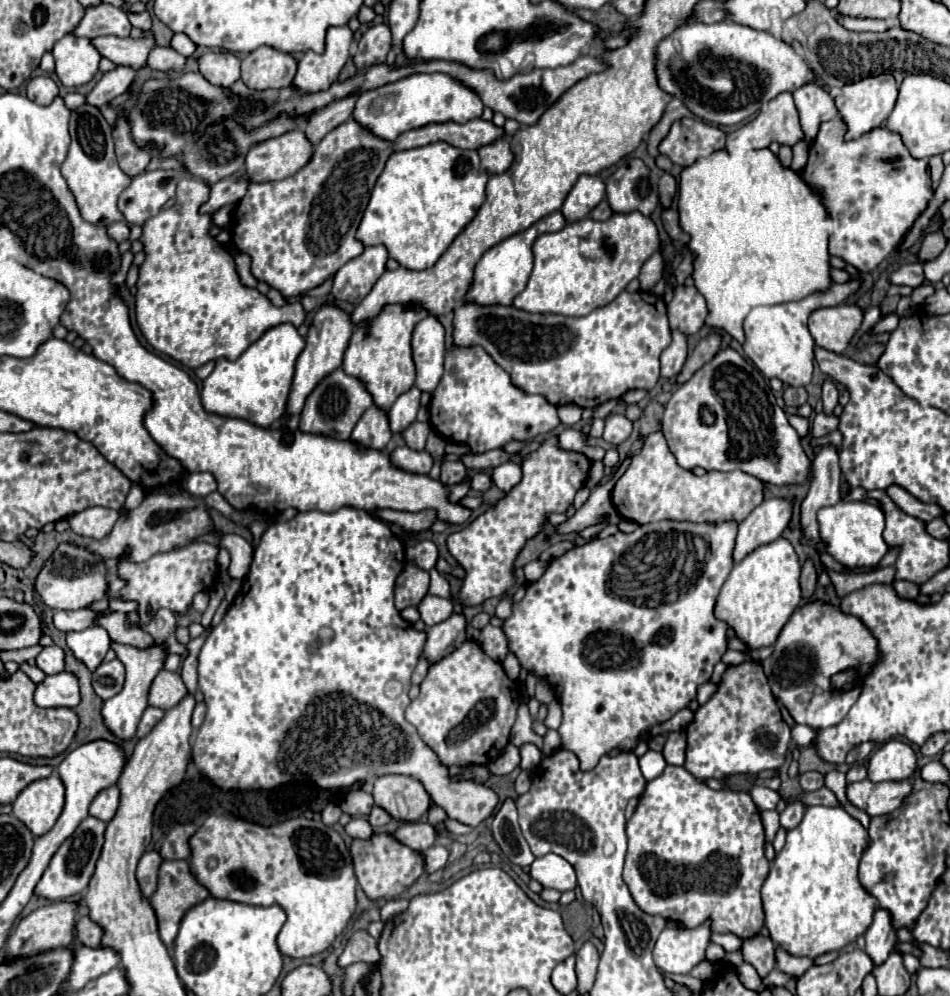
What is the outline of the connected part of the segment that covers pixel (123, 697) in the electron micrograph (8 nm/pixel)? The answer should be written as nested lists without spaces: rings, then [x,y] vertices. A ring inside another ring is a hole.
[[[111,640],[111,648],[115,650],[117,658],[125,664],[125,670],[127,670],[127,678],[125,678],[125,686],[123,690],[105,700],[103,702],[103,708],[101,708],[101,714],[103,714],[103,722],[105,722],[105,728],[119,740],[123,742],[129,742],[135,738],[135,730],[137,730],[137,724],[139,724],[139,718],[143,714],[143,710],[147,708],[147,692],[149,692],[149,686],[153,682],[153,678],[157,676],[157,672],[163,668],[163,662],[165,662],[165,650],[163,646],[149,646],[145,650],[137,650],[133,646],[125,646],[125,644],[119,644],[119,642],[113,642]]]

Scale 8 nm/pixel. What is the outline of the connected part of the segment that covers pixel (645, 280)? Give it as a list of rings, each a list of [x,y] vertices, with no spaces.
[[[657,252],[643,264],[639,282],[641,282],[643,290],[651,290],[661,278],[663,278],[663,256],[661,256],[661,252]]]

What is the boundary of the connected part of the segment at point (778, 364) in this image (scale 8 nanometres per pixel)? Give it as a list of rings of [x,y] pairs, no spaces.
[[[859,282],[831,284],[831,288],[827,288],[825,292],[813,292],[807,298],[797,300],[797,302],[753,308],[753,312],[749,312],[749,316],[745,320],[743,350],[745,350],[747,358],[753,360],[753,364],[763,372],[765,378],[779,378],[787,386],[807,386],[811,382],[813,364],[815,364],[815,360],[813,360],[815,342],[807,330],[809,314],[817,308],[841,304],[857,288],[859,288]]]

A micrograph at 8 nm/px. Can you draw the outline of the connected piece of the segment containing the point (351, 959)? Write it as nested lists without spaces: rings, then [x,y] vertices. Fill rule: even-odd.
[[[365,930],[355,932],[343,954],[339,956],[337,964],[341,968],[349,966],[349,964],[355,964],[358,962],[367,962],[367,963],[377,963],[380,960],[380,954],[378,950],[378,940],[369,935]]]

